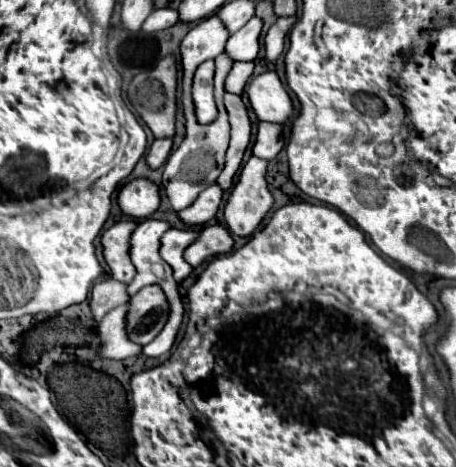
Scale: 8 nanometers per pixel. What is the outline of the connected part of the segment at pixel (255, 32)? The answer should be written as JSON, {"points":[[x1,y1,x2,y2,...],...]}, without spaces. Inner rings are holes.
{"points":[[254,16,242,30,234,32,230,36,230,42,226,46,226,52,236,62,248,62,254,60,260,52,260,34,262,34,262,18]]}

